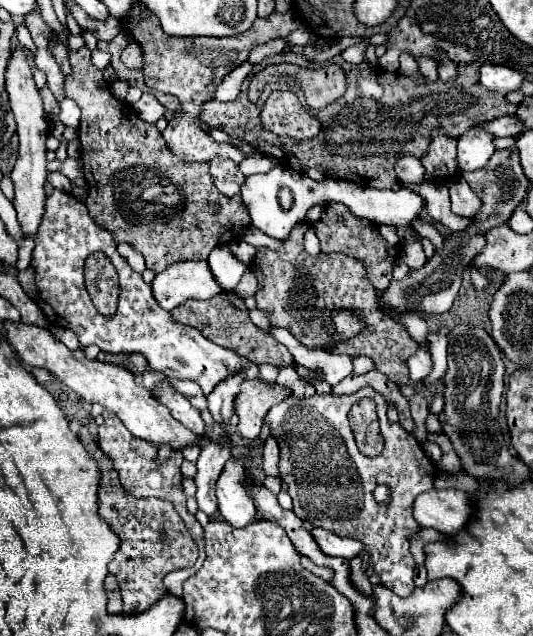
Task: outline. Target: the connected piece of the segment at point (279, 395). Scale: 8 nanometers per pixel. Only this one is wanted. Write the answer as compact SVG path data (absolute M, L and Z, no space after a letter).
M247 379L235 399L235 413L239 415L239 433L245 439L257 439L263 417L275 405L287 399L293 391L281 383L265 383Z

